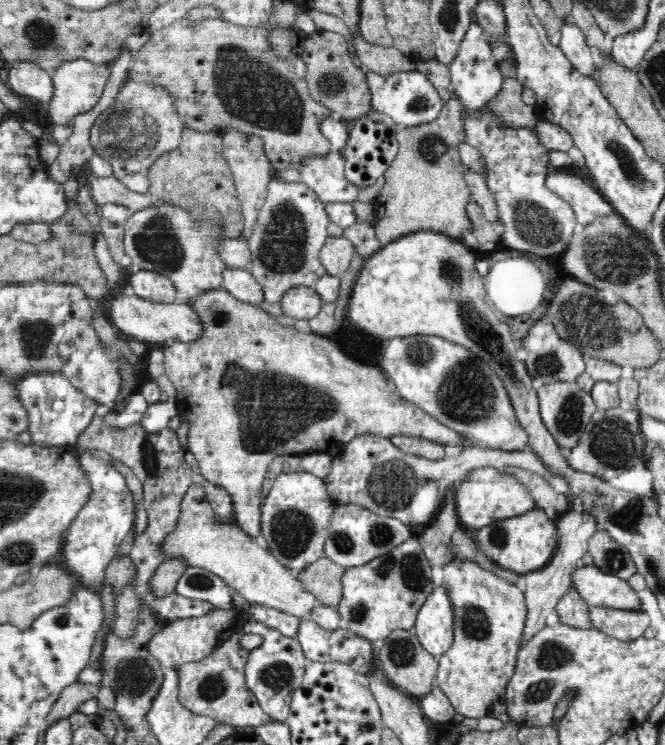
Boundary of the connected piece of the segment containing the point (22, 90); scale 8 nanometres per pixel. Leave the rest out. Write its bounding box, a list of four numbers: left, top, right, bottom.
[8,61,53,102]

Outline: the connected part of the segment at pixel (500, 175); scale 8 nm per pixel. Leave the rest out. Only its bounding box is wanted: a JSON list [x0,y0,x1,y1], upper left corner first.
[448,10,579,256]

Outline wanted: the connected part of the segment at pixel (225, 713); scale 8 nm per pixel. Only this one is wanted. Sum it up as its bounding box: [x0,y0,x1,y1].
[176,632,271,728]

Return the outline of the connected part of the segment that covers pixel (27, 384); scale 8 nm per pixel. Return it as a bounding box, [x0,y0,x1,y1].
[12,371,97,447]

